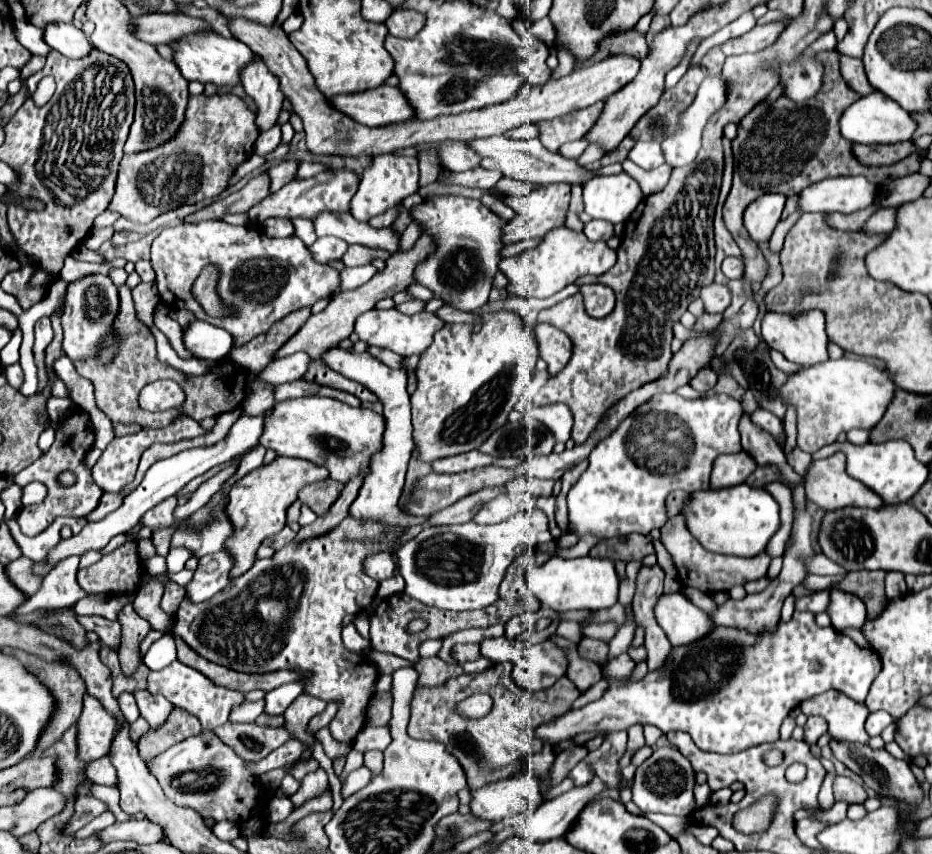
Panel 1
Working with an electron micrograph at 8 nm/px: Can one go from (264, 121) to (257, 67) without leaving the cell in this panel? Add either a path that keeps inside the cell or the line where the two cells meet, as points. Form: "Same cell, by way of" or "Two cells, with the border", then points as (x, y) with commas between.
Same cell, by way of (267, 83)

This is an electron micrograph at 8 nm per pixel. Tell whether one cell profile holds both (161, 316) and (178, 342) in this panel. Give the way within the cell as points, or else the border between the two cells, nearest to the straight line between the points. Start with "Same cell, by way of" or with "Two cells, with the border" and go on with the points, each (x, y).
Same cell, by way of (166, 329)

